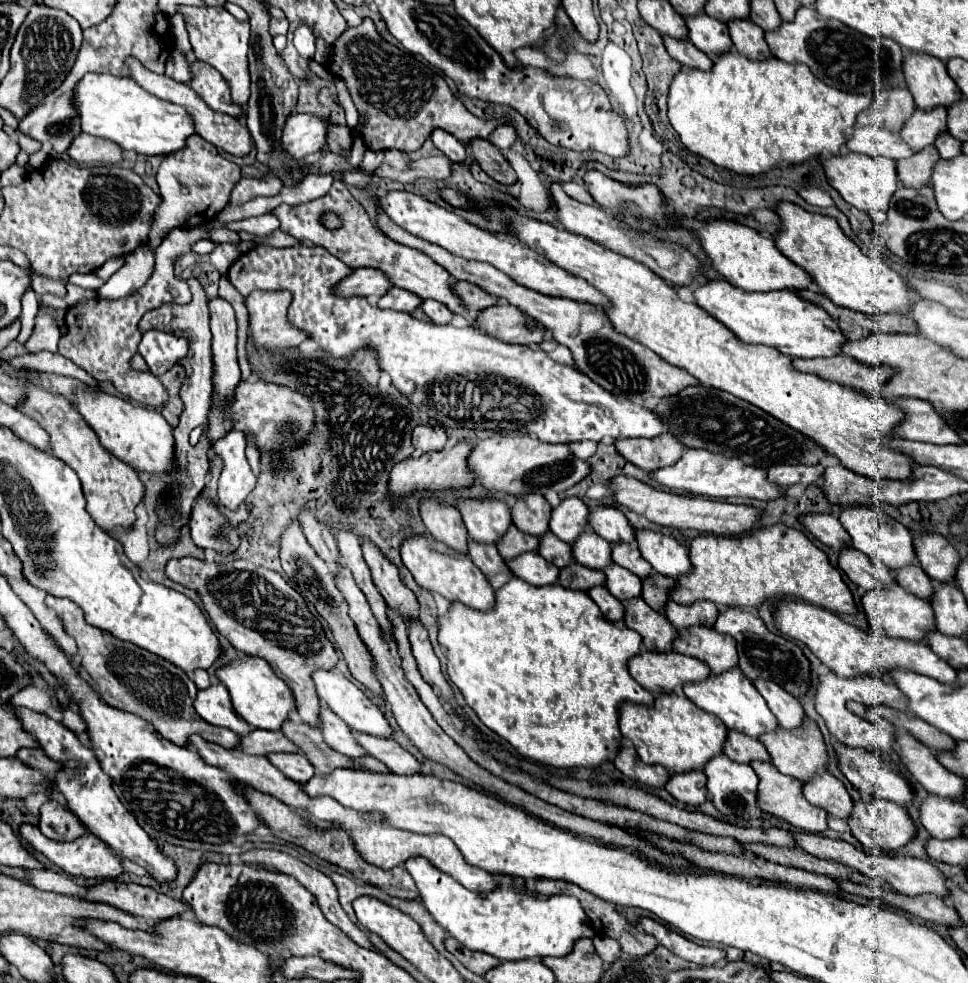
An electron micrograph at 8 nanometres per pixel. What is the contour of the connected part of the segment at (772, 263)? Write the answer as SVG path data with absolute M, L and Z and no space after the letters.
M711 220L705 222L699 232L695 232L703 250L711 258L717 272L721 272L727 280L747 292L771 292L771 290L805 290L813 278L793 264L787 256L783 256L775 248L775 240L761 236L753 228L731 220Z

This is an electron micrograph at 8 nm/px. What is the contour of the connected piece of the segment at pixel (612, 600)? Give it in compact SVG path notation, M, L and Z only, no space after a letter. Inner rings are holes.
M593 586L587 594L601 608L601 612L603 612L603 616L607 620L613 622L613 620L621 620L623 618L623 604L615 596L611 596L605 586Z

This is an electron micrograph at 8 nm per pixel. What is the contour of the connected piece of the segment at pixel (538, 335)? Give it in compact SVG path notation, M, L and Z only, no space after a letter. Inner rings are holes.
M507 302L491 306L487 308L487 312L479 312L475 326L479 330L491 332L493 336L499 336L499 340L503 342L525 346L541 344L547 332L541 328L539 322L531 320L527 314Z

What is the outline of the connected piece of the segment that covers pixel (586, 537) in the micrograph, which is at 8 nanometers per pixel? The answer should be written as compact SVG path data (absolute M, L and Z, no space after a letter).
M581 532L571 544L573 560L595 570L603 570L611 562L611 544L595 532Z

